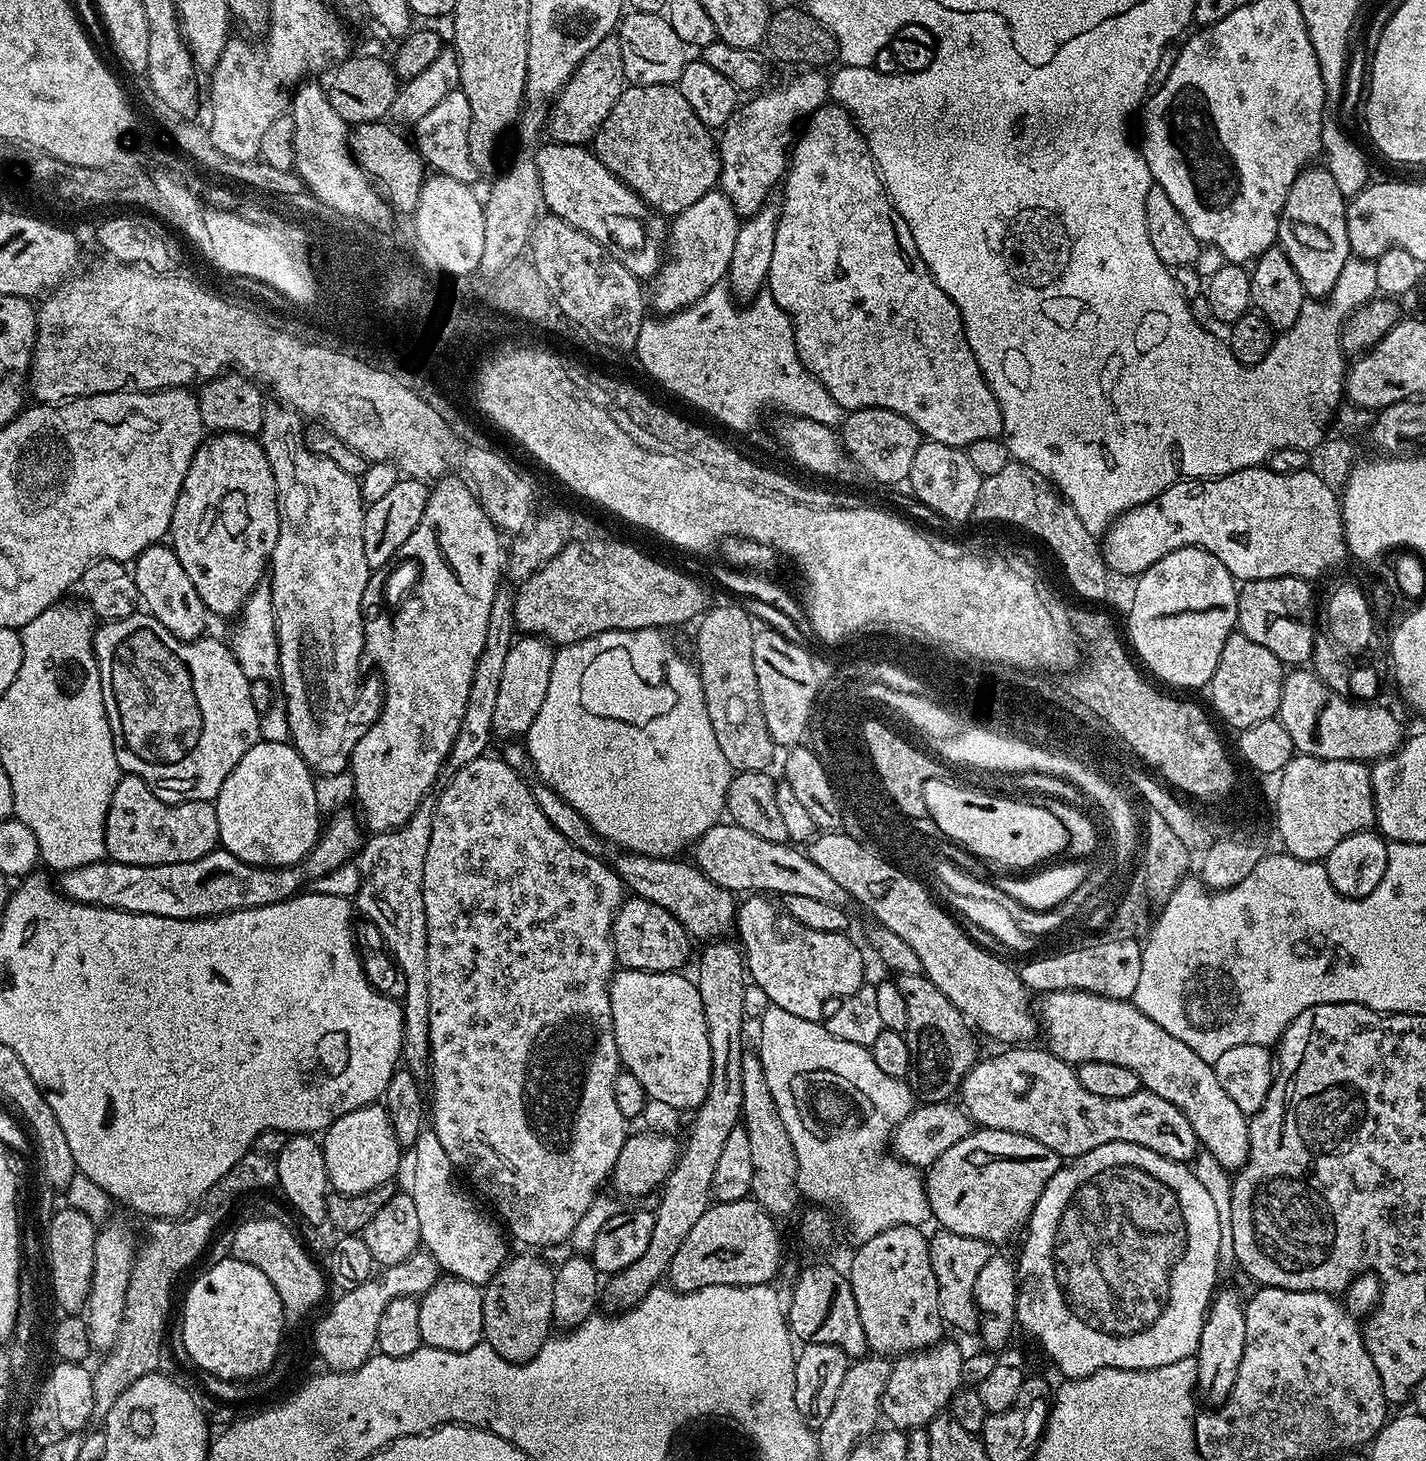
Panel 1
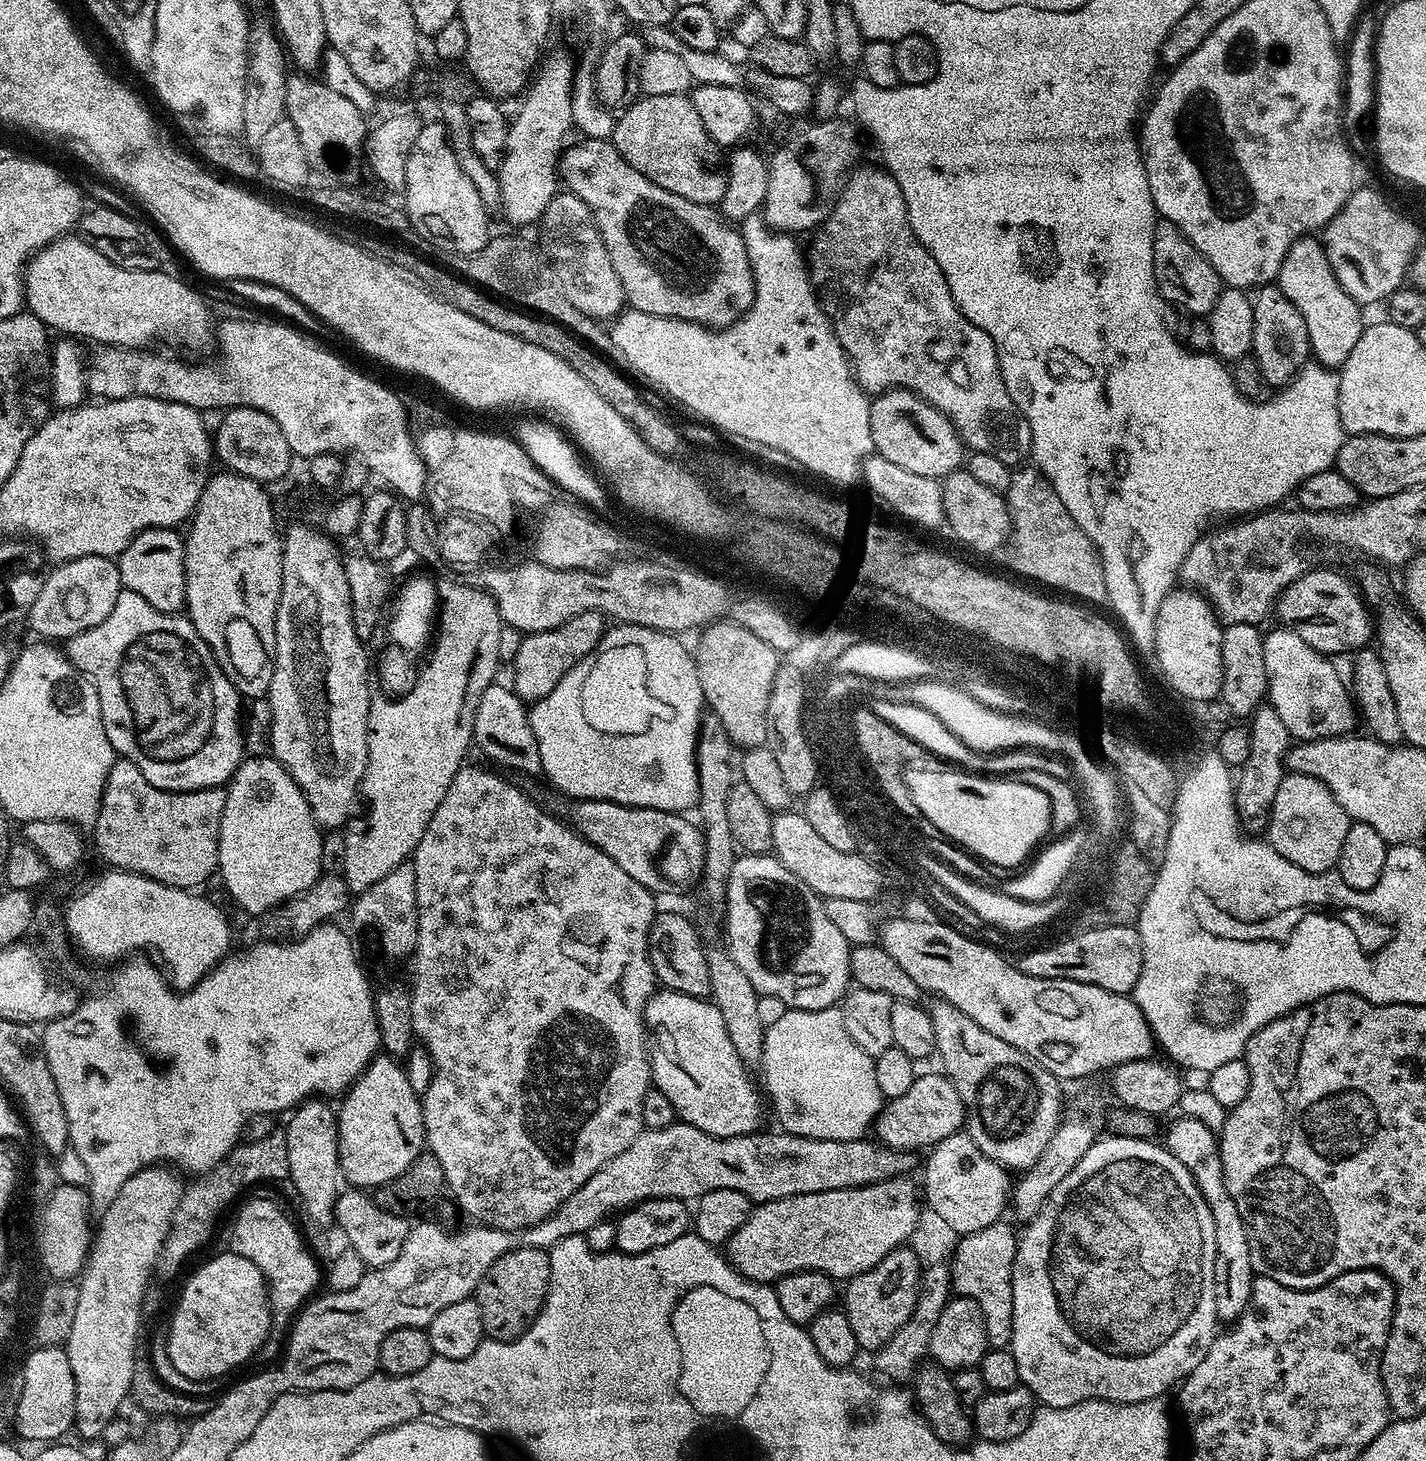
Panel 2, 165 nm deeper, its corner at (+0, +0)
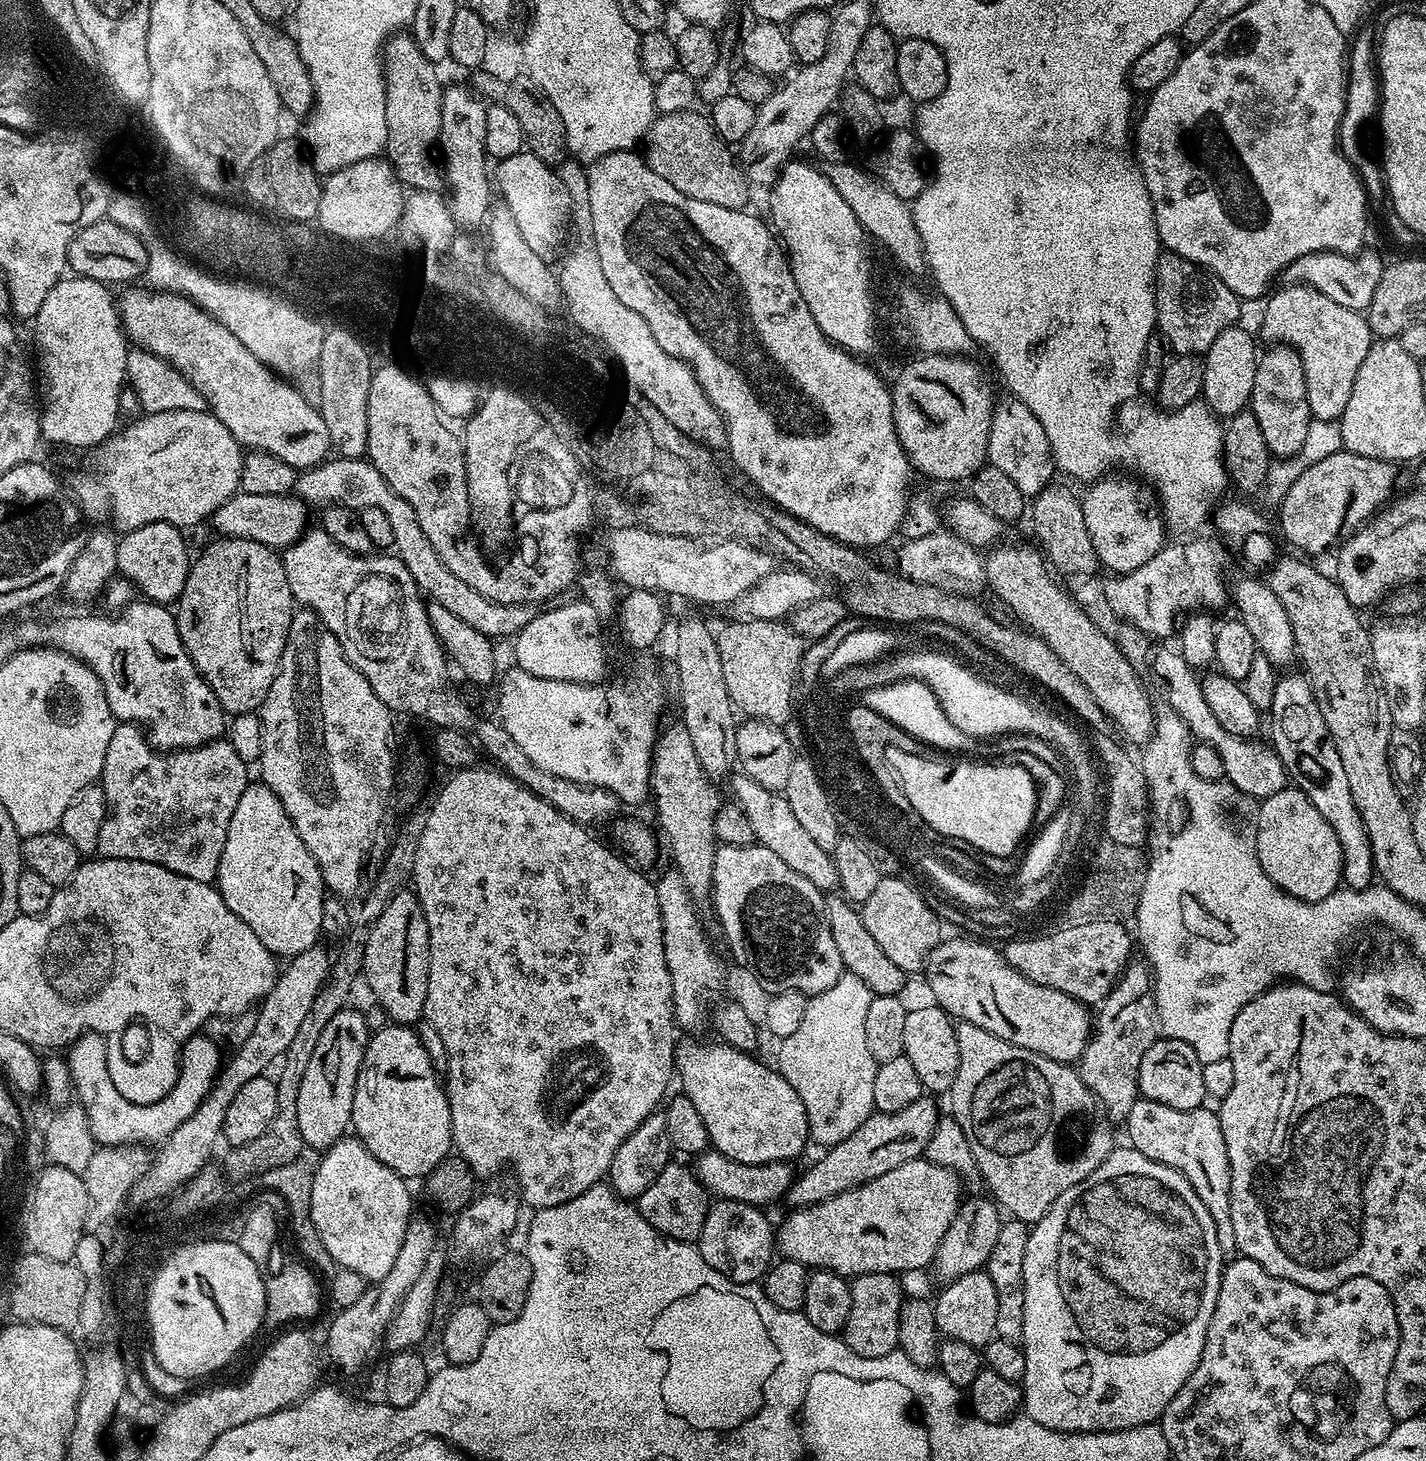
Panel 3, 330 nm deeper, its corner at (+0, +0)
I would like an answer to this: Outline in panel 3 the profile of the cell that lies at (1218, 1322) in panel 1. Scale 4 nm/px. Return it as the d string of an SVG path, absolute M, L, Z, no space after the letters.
M1137 1098L1130 1106L1126 1121L1127 1143L1146 1158L1170 1166L1190 1182L1194 1194L1202 1198L1202 1206L1214 1218L1220 1253L1225 1258L1237 1255L1234 1221L1230 1219L1230 1154L1226 1154L1226 1138L1222 1134L1219 1115L1206 1107L1194 1110L1174 1110L1162 1102Z

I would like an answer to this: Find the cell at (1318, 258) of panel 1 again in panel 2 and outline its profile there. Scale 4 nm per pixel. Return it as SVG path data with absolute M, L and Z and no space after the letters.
M1315 235L1304 236L1296 240L1294 246L1290 246L1282 262L1278 286L1282 294L1286 294L1286 298L1298 306L1298 314L1302 314L1302 322L1306 322L1311 355L1324 367L1339 369L1346 358L1350 358L1350 350L1354 350L1358 338L1364 333L1366 319L1360 313L1363 312L1361 305L1350 298L1350 294L1342 290L1338 278L1334 278L1334 270L1330 270L1324 245Z

